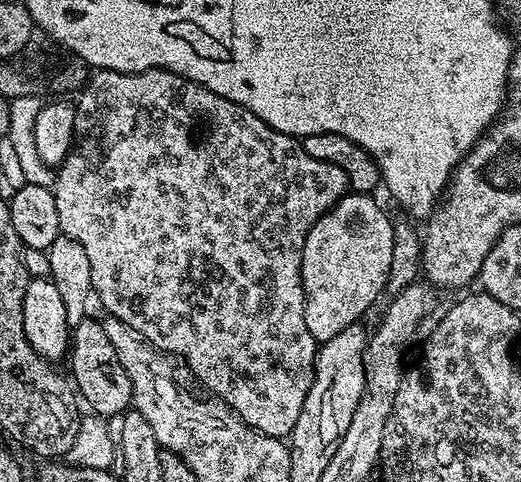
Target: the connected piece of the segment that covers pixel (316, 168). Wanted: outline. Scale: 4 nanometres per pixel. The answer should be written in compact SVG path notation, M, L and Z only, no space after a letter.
M97 69L88 76L87 83L83 86L78 97L79 101L76 100L74 102L76 138L73 146L67 153L67 157L64 158L55 173L53 192L55 202L57 203L59 232L68 236L69 239L75 239L77 243L81 243L82 247L84 247L86 258L90 262L92 287L97 301L99 297L100 303L107 308L106 312L110 316L121 319L121 323L125 323L133 331L140 333L160 353L168 354L180 362L182 362L181 360L187 361L192 375L211 392L208 394L212 398L224 401L249 427L253 427L270 437L278 437L280 439L290 438L293 431L293 423L297 423L297 415L301 415L301 407L305 404L305 395L309 395L309 387L315 378L315 354L317 352L317 343L313 339L313 335L309 335L309 327L305 327L305 291L303 290L303 280L301 279L303 248L305 247L305 239L309 235L313 223L317 223L319 217L324 217L342 197L347 196L349 186L345 171L341 171L341 167L337 167L336 165L330 165L324 161L313 159L313 155L305 155L302 144L296 138L285 135L273 127L269 127L269 123L257 119L257 115L253 115L253 111L249 111L245 107L241 107L237 103L233 103L229 99L225 99L221 95L209 91L203 85L198 85L192 81L185 81L182 77L178 77L176 73L171 73L167 69L150 69L149 71L141 71L140 73L118 73L117 71L109 71L108 69Z

